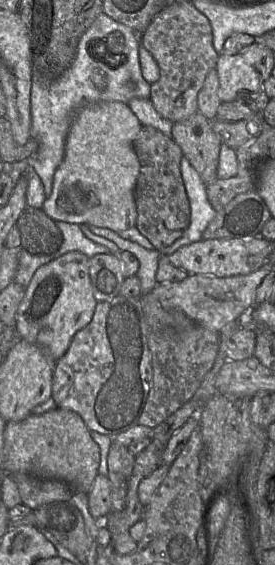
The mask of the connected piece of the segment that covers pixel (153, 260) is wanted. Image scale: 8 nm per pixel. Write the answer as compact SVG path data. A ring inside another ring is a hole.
M88 225L90 231L95 235L104 237L114 242L121 251L129 251L139 260L139 269L136 276L141 282L142 294L147 294L157 285L156 272L160 259L160 252L156 249L148 250L141 245L124 239L118 233L108 229L100 228L94 225Z

